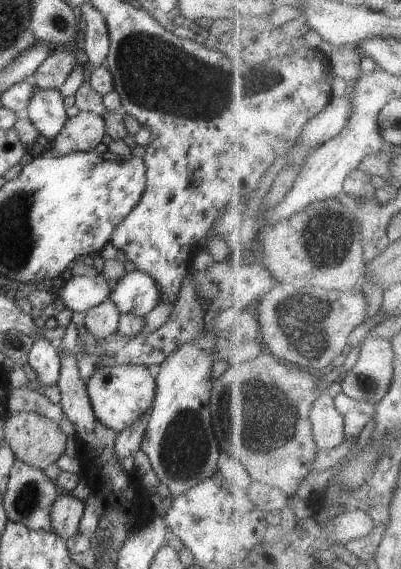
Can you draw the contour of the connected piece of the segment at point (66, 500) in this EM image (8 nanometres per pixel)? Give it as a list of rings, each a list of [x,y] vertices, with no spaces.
[[[59,495],[49,511],[52,530],[61,538],[69,540],[79,530],[84,508],[84,501],[73,497],[73,495]]]

